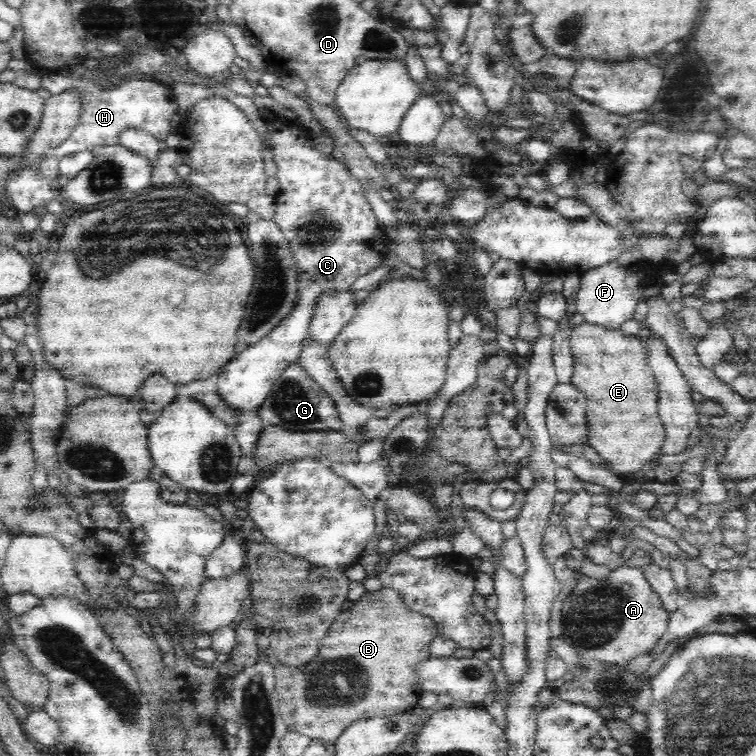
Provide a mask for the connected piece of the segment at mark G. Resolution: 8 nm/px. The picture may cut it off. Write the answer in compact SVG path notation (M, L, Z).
M291 363L284 374L276 380L266 400L256 414L262 417L266 427L279 426L289 431L306 432L321 430L341 430L341 418L336 403L322 389L299 363Z

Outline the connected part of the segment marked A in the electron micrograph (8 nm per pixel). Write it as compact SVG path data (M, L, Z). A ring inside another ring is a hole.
M620 566L614 568L605 578L590 578L580 573L562 604L562 638L587 660L598 658L612 665L623 666L633 658L647 654L658 640L664 637L672 614L664 606L640 568Z

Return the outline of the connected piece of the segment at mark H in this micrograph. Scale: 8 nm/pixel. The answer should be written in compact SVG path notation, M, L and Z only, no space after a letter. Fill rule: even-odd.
M50 66L45 68L39 75L41 76L41 88L50 92L50 95L62 94L62 91L71 88L72 92L78 92L78 96L84 98L83 112L78 124L74 127L74 131L60 146L49 150L47 153L49 157L61 161L63 158L78 152L86 150L94 152L101 147L116 145L118 136L124 130L130 130L131 128L144 130L162 142L172 132L168 123L177 111L170 99L171 88L164 87L162 83L136 79L124 82L121 86L116 86L108 91L100 91L92 83L74 80L74 78L62 76L62 74L55 71L50 72Z

